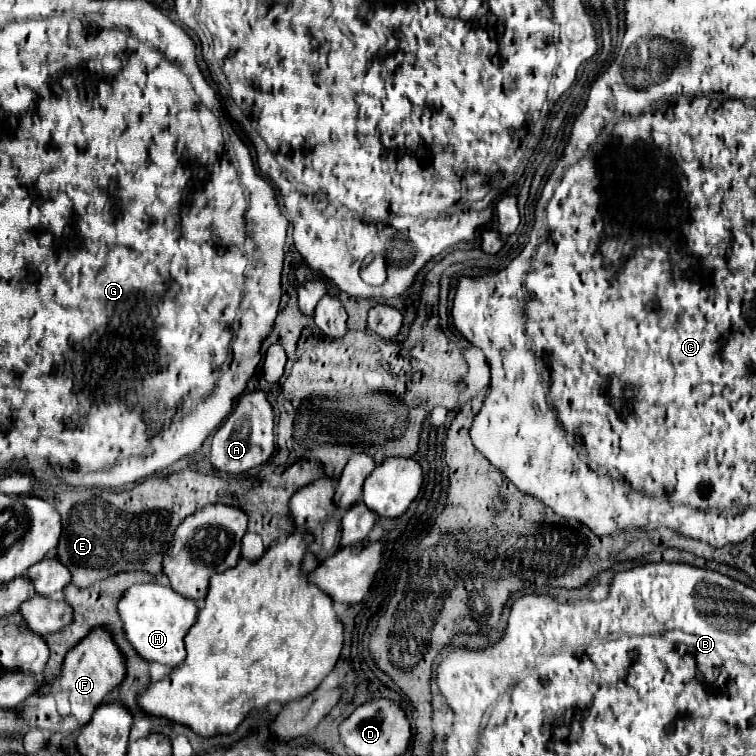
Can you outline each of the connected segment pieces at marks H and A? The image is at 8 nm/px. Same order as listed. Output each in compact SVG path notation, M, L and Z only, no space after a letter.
M135 584L127 592L123 592L117 604L117 612L123 622L123 634L127 642L139 652L139 656L143 656L143 660L167 666L177 666L185 660L187 652L183 638L195 624L197 618L195 602L175 594L171 586Z
M261 390L247 392L239 398L231 416L219 426L211 440L211 466L225 474L245 474L251 468L265 464L273 454L273 406L267 400L267 394Z

